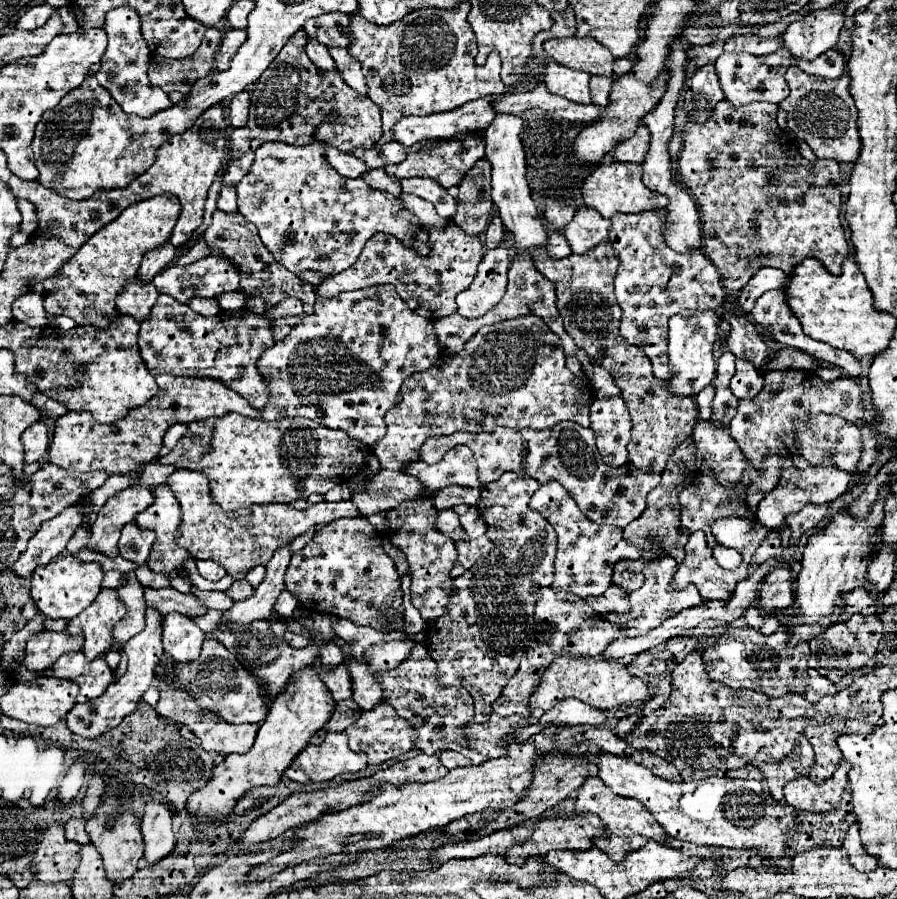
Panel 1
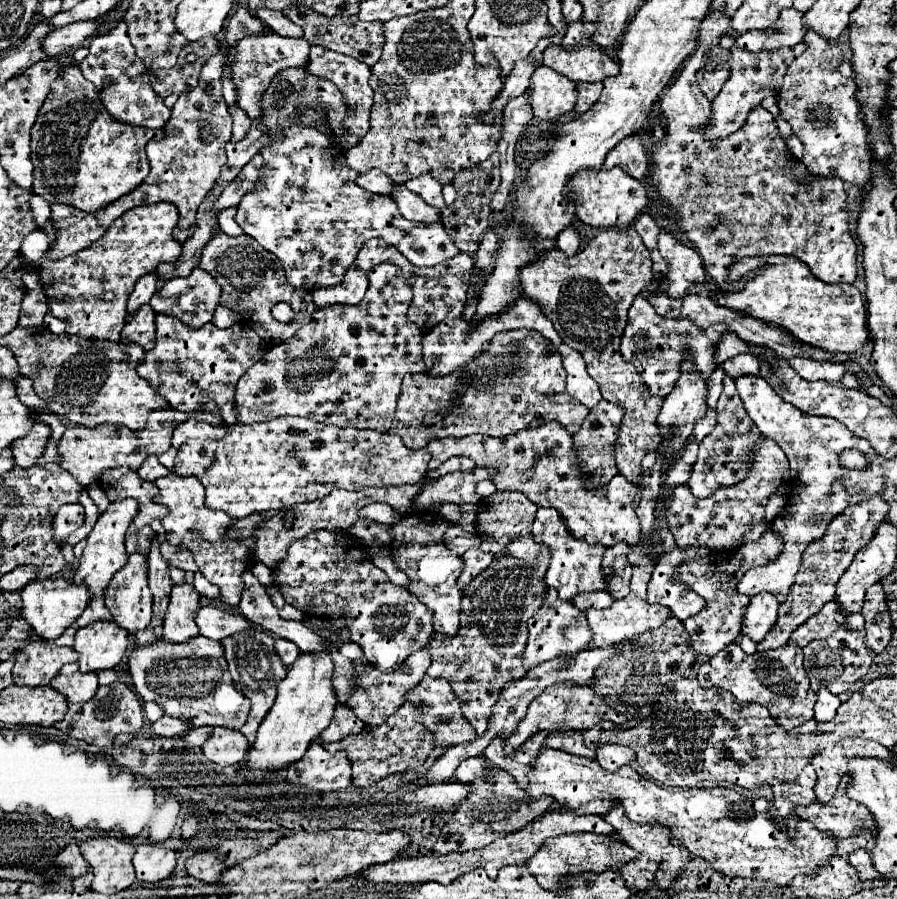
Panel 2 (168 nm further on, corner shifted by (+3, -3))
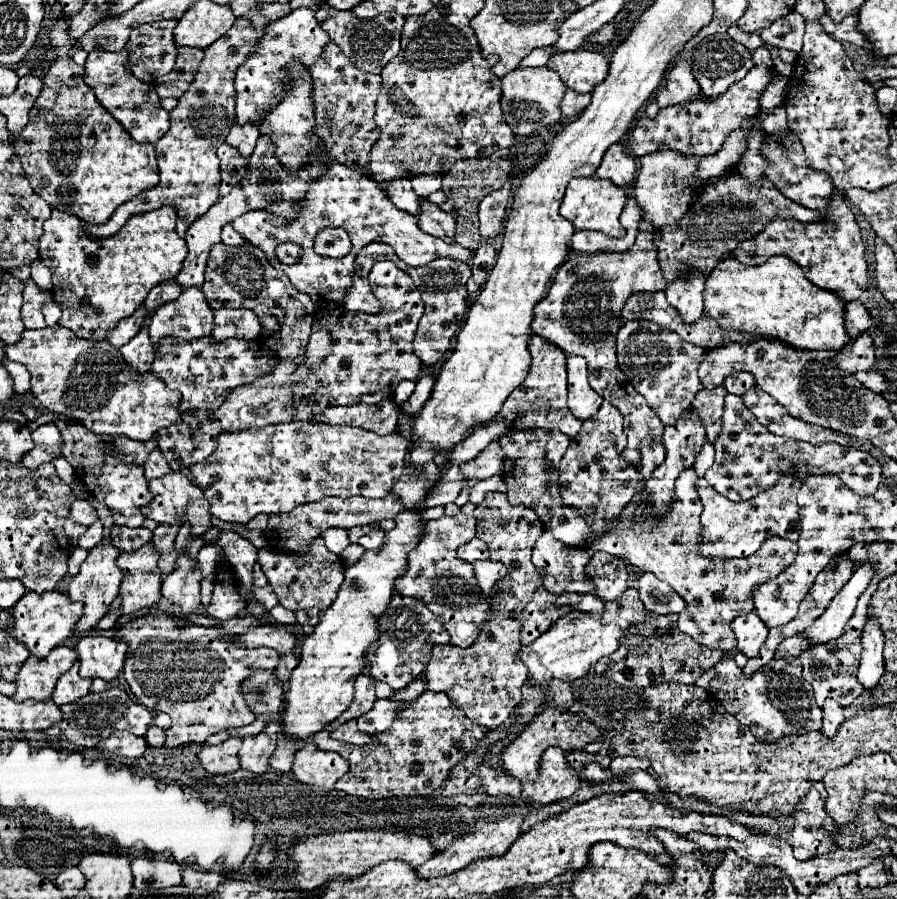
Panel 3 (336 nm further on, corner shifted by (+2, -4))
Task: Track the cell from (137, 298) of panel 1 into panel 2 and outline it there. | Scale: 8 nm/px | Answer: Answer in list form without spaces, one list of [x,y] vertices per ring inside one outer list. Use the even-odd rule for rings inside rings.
[[[150,304],[142,306],[138,314],[132,314],[120,334],[122,342],[136,342],[144,350],[150,350],[154,346],[154,316],[156,314],[150,308]]]

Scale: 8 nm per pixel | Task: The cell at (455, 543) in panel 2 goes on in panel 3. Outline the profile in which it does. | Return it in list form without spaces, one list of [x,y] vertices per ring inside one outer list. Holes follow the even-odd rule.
[[[473,539],[459,549],[459,557],[463,561],[469,561],[469,563],[475,563],[479,559],[487,559],[489,557],[487,555],[487,545],[481,539]]]

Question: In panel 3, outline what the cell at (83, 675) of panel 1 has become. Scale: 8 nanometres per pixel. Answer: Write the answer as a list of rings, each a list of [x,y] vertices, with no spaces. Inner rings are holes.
[[[75,663],[67,673],[63,673],[57,681],[57,687],[53,691],[53,701],[57,705],[77,701],[89,693],[91,679],[81,679],[79,677],[79,663]]]

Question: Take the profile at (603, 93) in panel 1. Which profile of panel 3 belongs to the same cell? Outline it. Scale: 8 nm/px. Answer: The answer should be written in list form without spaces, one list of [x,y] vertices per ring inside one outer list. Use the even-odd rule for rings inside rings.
[[[567,89],[567,91],[565,91],[565,97],[563,97],[563,101],[561,101],[561,113],[563,113],[565,117],[579,115],[579,113],[589,105],[589,101],[591,101],[591,95],[589,95],[589,93],[579,95],[579,93]]]

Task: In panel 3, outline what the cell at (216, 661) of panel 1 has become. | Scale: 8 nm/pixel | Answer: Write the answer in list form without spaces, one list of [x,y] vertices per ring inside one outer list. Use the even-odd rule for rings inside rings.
[[[165,611],[129,619],[113,637],[127,643],[127,659],[123,677],[131,695],[149,711],[163,711],[171,717],[173,727],[167,731],[165,747],[183,747],[187,743],[205,743],[211,735],[243,727],[255,721],[255,713],[243,699],[241,681],[255,670],[274,670],[279,653],[267,647],[245,649],[229,635],[219,635],[215,629],[179,623]]]

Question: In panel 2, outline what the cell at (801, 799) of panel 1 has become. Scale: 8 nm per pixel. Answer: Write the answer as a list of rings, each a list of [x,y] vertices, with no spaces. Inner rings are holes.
[[[848,776],[842,778],[834,798],[828,804],[810,802],[806,806],[796,806],[794,814],[802,820],[812,822],[814,828],[822,832],[836,834],[836,838],[848,838],[858,834],[862,828],[874,828],[870,812],[844,794],[844,786],[848,784],[848,780]]]

